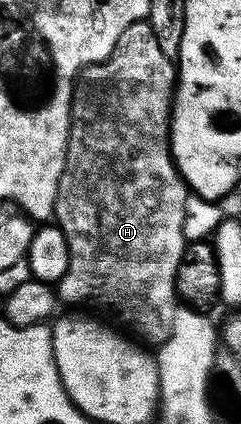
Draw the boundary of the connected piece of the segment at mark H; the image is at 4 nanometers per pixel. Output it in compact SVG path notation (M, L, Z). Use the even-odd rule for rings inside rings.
M149 20L137 21L125 28L124 35L116 39L116 47L100 63L87 65L74 82L74 94L70 100L70 134L64 159L64 171L58 180L58 190L54 200L54 217L68 243L68 271L56 283L56 293L70 305L87 305L90 309L99 309L110 313L109 320L117 323L123 330L131 329L135 338L143 337L151 341L154 347L162 345L172 335L174 313L180 308L180 302L174 291L176 271L184 255L188 238L185 233L185 205L188 198L188 186L182 180L174 166L174 156L170 154L170 111L174 104L174 87L176 84L176 65L171 58L160 51L160 43L152 31Z

